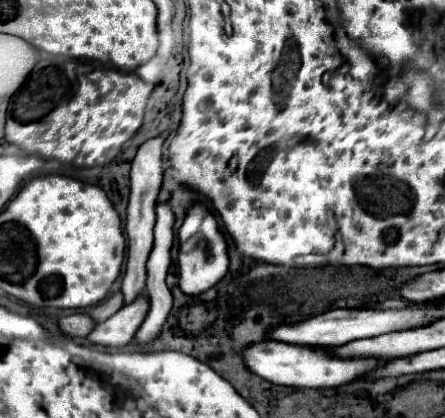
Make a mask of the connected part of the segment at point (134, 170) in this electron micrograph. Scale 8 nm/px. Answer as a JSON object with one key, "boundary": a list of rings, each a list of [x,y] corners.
{"boundary":[[[155,137],[145,141],[135,159],[133,159],[133,167],[131,167],[131,197],[129,197],[129,207],[127,207],[127,239],[129,239],[129,251],[127,251],[127,269],[123,275],[123,285],[121,285],[121,293],[123,293],[123,305],[129,305],[131,301],[135,301],[139,295],[145,293],[145,281],[147,281],[147,259],[153,247],[153,227],[155,227],[155,199],[159,195],[161,189],[161,181],[163,181],[163,137]]]}

